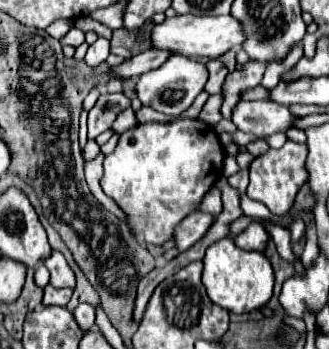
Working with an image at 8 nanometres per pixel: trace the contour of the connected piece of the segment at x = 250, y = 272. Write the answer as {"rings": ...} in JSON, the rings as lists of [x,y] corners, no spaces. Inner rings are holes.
{"rings":[[[222,238],[212,244],[204,256],[204,276],[202,282],[210,300],[222,306],[228,312],[244,314],[264,306],[272,298],[274,288],[274,270],[264,252],[246,252],[240,250],[232,238]]]}

